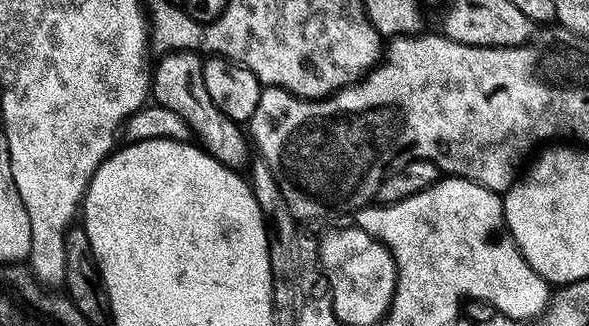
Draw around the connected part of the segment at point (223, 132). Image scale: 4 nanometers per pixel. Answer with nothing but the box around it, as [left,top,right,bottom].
[152,52,251,170]

